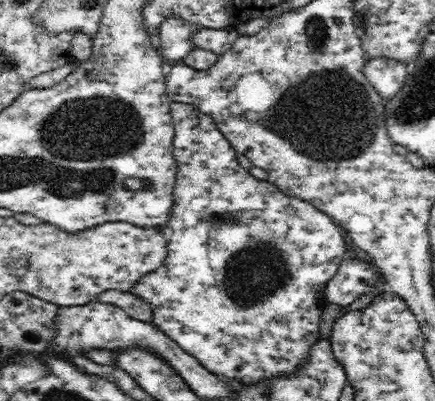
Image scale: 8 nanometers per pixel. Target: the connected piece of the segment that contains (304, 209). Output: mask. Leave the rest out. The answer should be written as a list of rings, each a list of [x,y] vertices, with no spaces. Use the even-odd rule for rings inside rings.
[[[172,102],[170,113],[174,122],[172,143],[178,170],[176,171],[172,211],[168,222],[167,256],[157,270],[144,274],[130,292],[149,301],[151,309],[153,309],[152,323],[211,373],[231,382],[245,383],[245,385],[294,374],[306,364],[310,358],[311,348],[321,339],[319,316],[321,316],[323,303],[319,299],[319,294],[324,292],[327,282],[337,274],[339,265],[345,256],[345,240],[339,233],[337,224],[329,215],[299,197],[285,195],[275,183],[270,183],[267,179],[256,179],[249,170],[243,169],[237,161],[235,149],[218,130],[213,117],[203,114],[196,106],[183,102]]]

